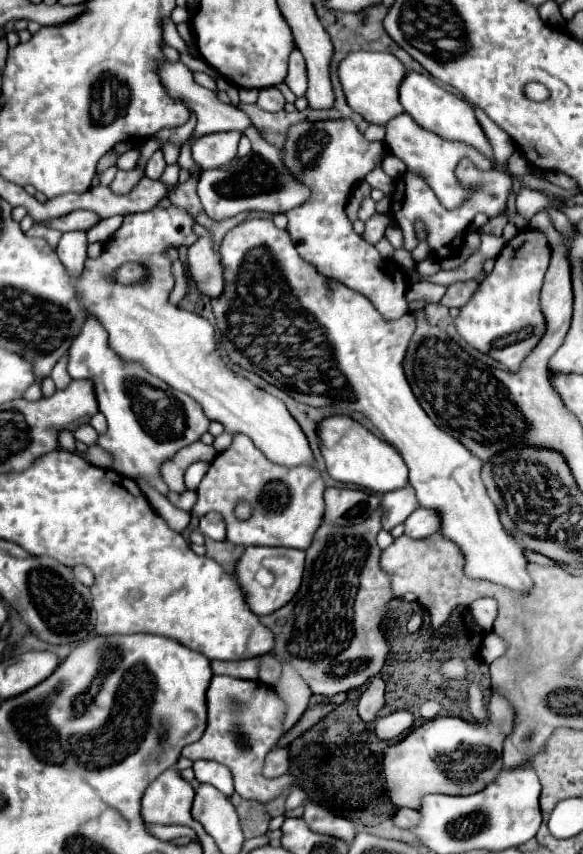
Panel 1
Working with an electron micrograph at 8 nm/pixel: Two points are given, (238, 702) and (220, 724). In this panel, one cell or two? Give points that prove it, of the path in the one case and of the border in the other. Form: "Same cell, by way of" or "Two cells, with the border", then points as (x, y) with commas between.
Same cell, by way of (228, 713)

